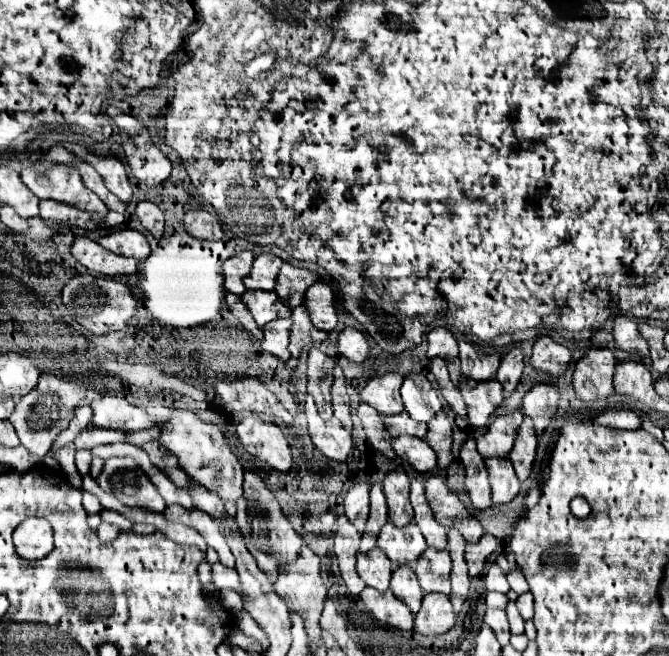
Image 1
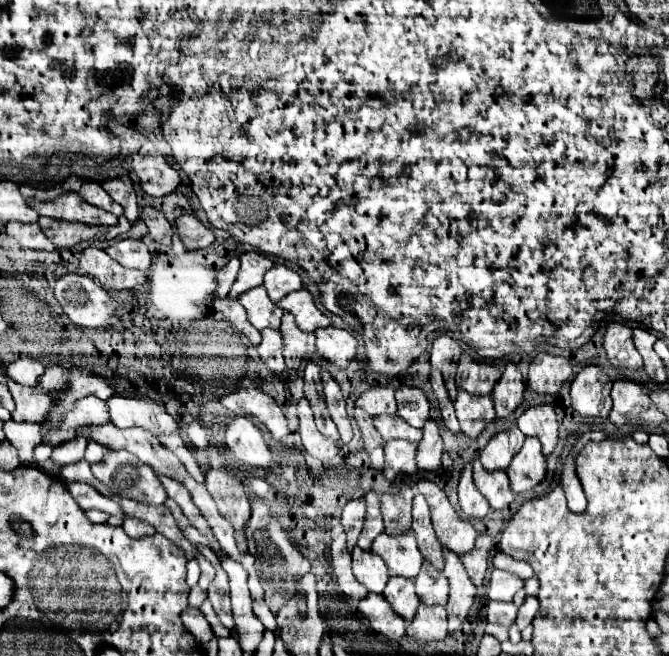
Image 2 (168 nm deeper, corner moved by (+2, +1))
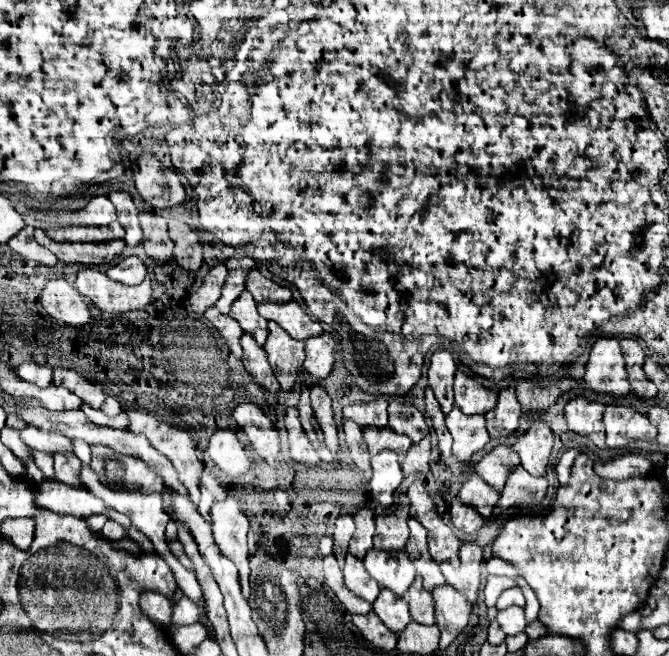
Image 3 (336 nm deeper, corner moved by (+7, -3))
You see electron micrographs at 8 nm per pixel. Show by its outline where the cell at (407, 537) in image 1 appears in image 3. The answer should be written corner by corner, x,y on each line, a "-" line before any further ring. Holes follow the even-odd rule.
371,550
363,564
379,586
389,588
397,596
403,596
415,580
415,568
411,566
407,552

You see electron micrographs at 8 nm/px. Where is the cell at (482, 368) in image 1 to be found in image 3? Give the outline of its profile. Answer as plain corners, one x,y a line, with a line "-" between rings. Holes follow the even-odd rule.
457,372
455,376
455,404
463,414
487,414
497,406
497,392
483,388
475,378

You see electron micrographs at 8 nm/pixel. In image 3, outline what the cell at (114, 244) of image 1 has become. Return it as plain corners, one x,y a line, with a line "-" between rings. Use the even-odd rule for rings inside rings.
131,256
123,264
109,266
109,270
105,274
113,282
119,282
119,284
125,284
125,286
137,286
137,284
143,282
143,278
147,274
147,268
135,256

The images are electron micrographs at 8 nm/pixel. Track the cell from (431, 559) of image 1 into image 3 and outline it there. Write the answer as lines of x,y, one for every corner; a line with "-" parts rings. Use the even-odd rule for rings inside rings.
419,582
409,588
409,612
411,618
419,624
433,624
435,622
435,604
431,600
431,592
427,592

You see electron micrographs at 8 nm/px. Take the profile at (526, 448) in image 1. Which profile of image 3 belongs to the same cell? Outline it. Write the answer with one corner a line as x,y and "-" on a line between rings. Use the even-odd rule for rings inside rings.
519,466
507,478
495,514
505,512
513,506
539,506
545,494
547,494
547,478
535,478
525,468

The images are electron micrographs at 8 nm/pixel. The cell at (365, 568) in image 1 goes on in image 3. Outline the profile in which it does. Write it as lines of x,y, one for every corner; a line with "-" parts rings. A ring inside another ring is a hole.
347,554
345,560
345,568
343,568
343,576
345,576
345,586
357,594
359,598
367,600
367,602
375,602
375,598
379,596
379,584
375,584
375,580
367,574
365,566
361,560
355,560
355,556

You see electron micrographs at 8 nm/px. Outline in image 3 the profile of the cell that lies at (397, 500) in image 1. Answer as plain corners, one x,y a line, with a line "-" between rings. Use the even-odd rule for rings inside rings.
377,516
377,530
375,530
375,548
397,552
403,550
409,538
409,528
405,518
397,516

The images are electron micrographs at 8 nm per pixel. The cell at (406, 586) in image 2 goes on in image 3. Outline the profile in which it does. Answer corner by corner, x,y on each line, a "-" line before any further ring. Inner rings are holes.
383,588
377,600
373,602
373,612
395,634
399,634
411,622
411,616
407,612
407,602
395,596
393,592
387,592
387,588

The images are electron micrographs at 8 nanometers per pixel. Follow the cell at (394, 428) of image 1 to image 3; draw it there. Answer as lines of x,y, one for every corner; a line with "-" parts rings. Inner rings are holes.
363,428
363,440
367,444
369,454
379,454
383,450
405,454
413,444
411,440
407,440
407,436
391,432
391,428

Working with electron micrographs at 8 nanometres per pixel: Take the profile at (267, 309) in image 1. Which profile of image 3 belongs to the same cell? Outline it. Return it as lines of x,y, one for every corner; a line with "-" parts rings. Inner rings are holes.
247,290
233,302
229,316
233,320
237,320
239,326
243,328
243,332
251,334
257,340
257,344
261,344
261,346
265,344
265,340
267,340
267,320
263,320
263,316
259,316
257,304

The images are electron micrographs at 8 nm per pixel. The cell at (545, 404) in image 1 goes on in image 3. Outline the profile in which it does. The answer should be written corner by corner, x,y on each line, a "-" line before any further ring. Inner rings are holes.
535,420
531,424
531,428
523,434
519,434
517,442
513,444
513,450
521,458
521,466
531,476
543,476
545,474
551,448
553,448
553,432
541,420

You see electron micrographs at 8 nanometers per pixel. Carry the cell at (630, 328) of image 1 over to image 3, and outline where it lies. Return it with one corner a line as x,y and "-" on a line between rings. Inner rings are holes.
599,338
593,344
591,356
585,364
583,380
587,388
597,394
629,394
629,384
623,368
623,354
615,338

